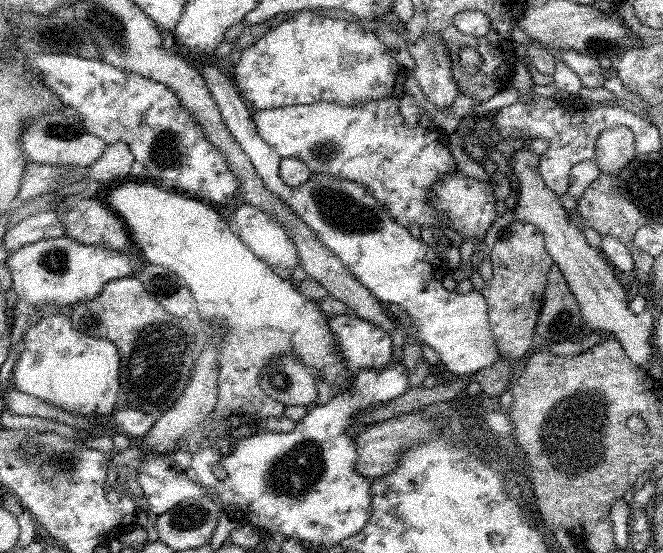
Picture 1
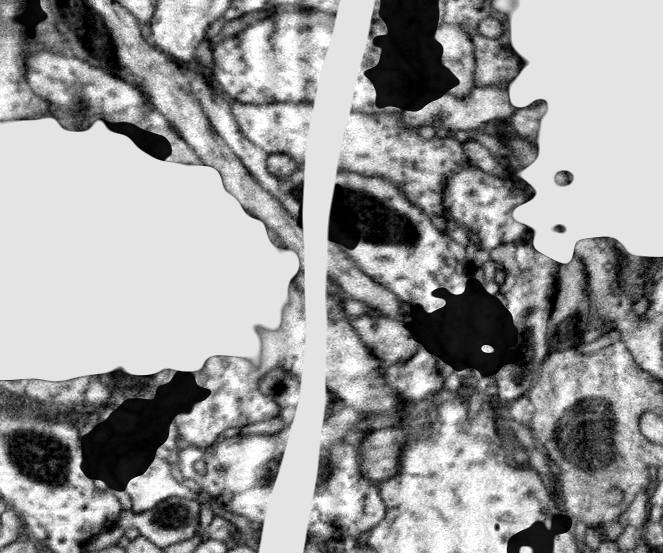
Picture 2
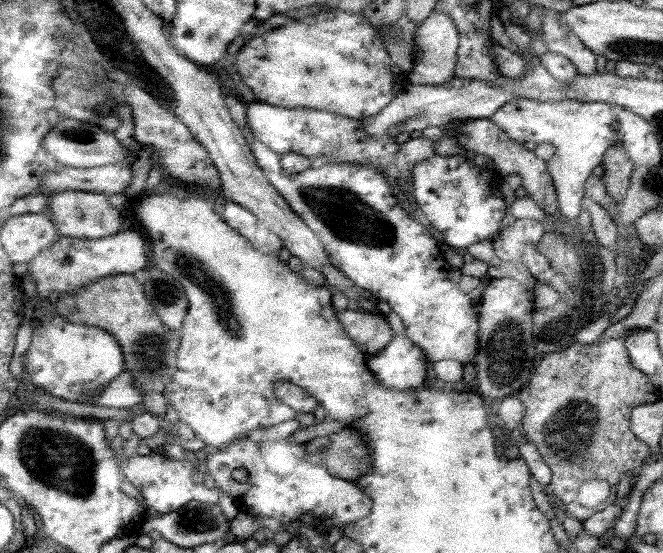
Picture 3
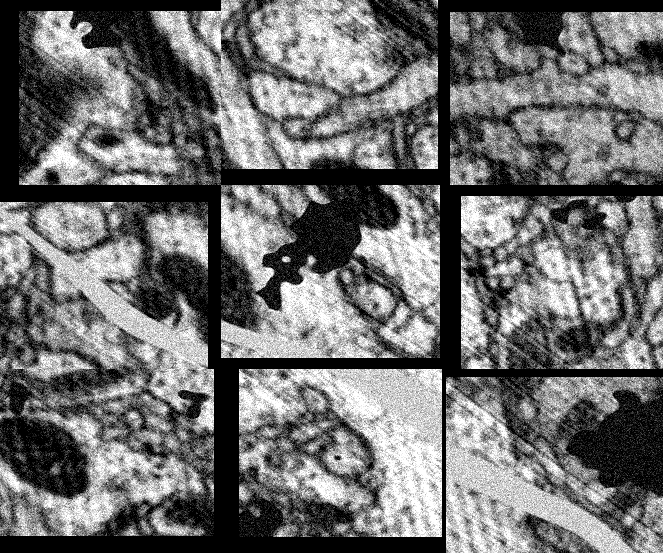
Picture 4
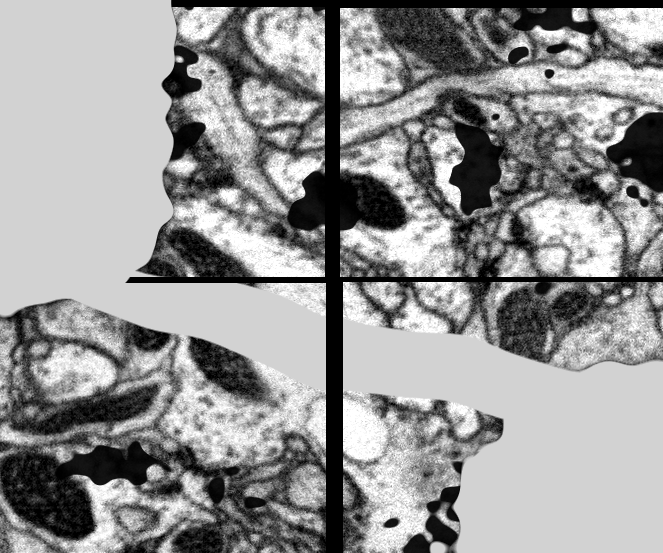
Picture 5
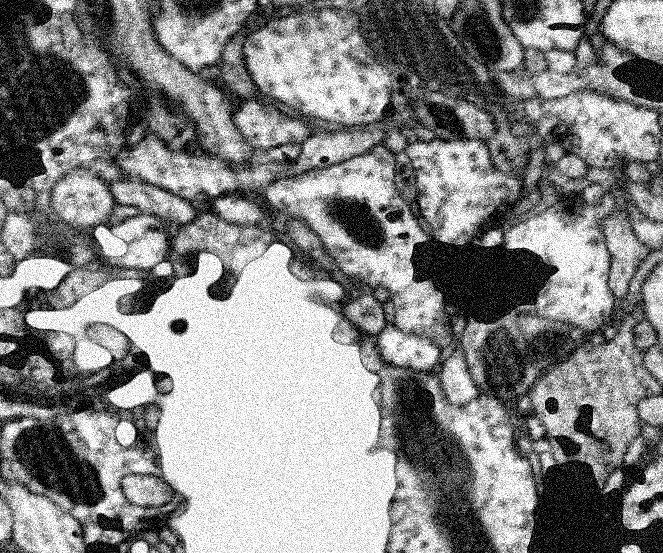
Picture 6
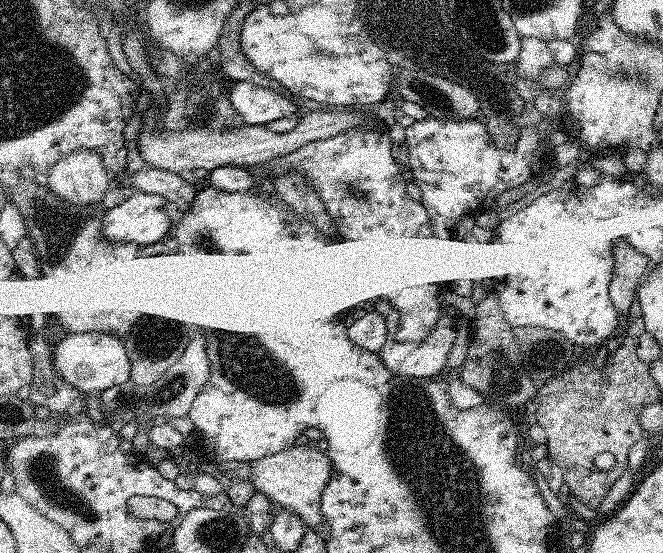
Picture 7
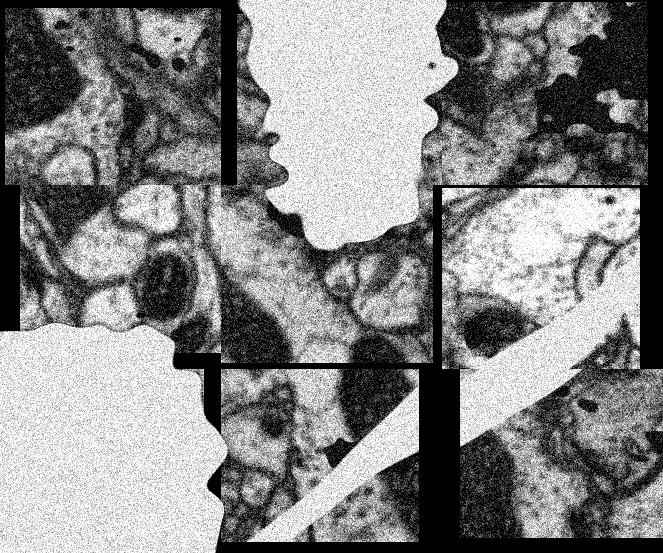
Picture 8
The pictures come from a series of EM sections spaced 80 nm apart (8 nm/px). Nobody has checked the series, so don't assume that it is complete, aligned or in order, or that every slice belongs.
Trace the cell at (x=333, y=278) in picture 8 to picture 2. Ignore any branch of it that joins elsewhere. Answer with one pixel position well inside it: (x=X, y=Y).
(x=394, y=344)

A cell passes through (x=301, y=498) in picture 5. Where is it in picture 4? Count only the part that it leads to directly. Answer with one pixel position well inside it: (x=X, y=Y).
(x=347, y=455)

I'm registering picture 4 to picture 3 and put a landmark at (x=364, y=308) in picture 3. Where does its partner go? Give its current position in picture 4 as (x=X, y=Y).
(x=369, y=284)

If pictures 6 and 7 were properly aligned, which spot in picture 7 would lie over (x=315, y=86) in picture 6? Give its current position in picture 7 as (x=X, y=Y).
(x=313, y=67)

